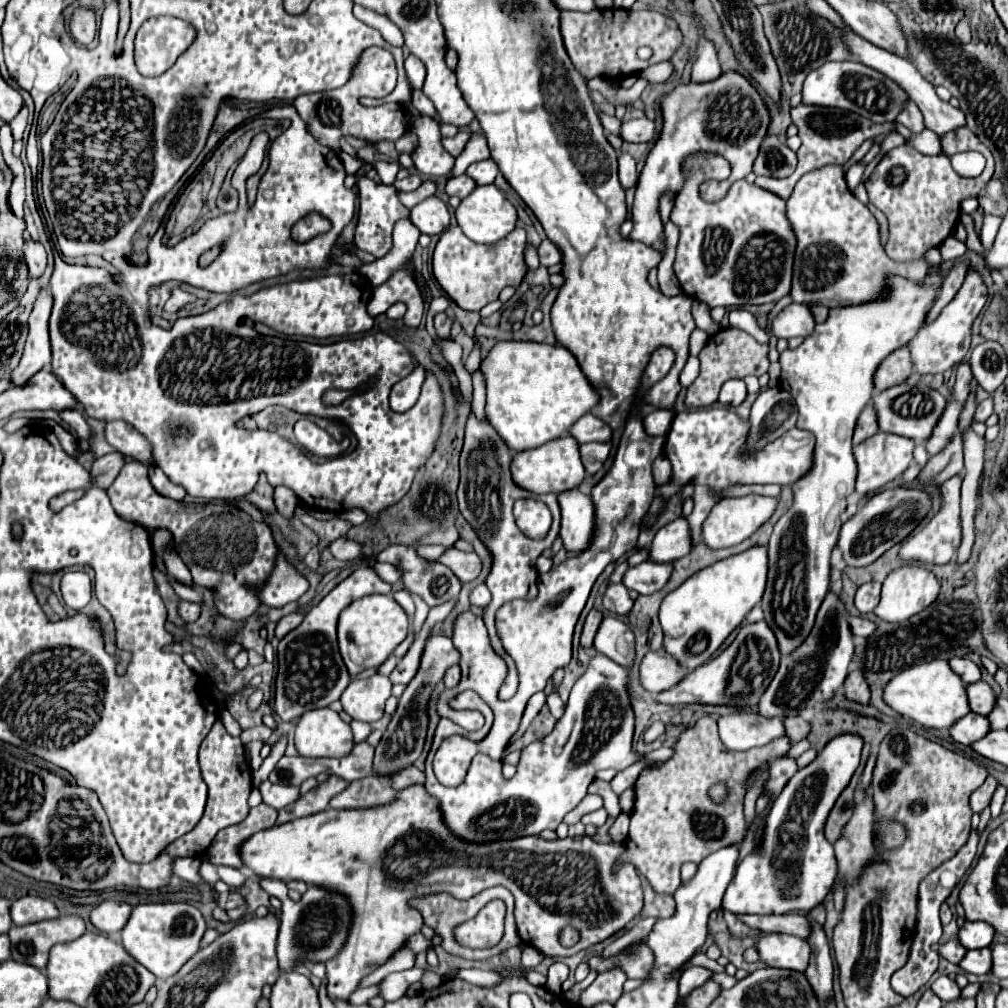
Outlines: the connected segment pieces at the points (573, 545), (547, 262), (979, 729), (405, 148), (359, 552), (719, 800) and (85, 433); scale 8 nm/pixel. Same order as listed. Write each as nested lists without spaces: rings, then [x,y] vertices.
[[[577,488],[561,492],[557,496],[561,508],[561,538],[563,546],[571,552],[587,548],[593,534],[593,502],[589,496],[581,494]]]
[[[543,240],[541,246],[539,246],[539,260],[543,266],[553,266],[553,264],[559,264],[561,260],[561,252],[559,248],[551,242],[551,240]]]
[[[967,714],[963,718],[959,718],[951,728],[949,728],[949,736],[955,740],[955,742],[961,742],[961,744],[971,744],[975,742],[975,738],[983,738],[983,734],[987,734],[989,730],[989,722],[985,716],[981,714]]]
[[[409,130],[409,132],[405,132],[405,134],[395,142],[395,146],[397,146],[397,152],[407,152],[407,154],[411,154],[411,150],[415,150],[415,146],[417,146],[417,136]]]
[[[347,536],[337,538],[337,540],[329,546],[329,550],[333,552],[333,556],[335,556],[337,560],[355,560],[355,558],[363,558],[363,546],[361,546],[359,542],[355,542],[355,540],[347,538]]]
[[[717,782],[709,788],[709,798],[711,798],[713,804],[723,804],[727,800],[727,794],[729,794],[729,790],[723,782]]]
[[[63,410],[63,412],[59,412],[59,416],[61,416],[63,422],[67,422],[79,434],[81,440],[91,438],[91,428],[87,426],[87,422],[85,422],[85,418],[79,410]]]

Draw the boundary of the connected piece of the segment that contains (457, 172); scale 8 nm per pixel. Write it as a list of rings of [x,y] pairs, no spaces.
[[[473,134],[469,144],[465,146],[465,150],[461,152],[461,156],[455,160],[455,168],[453,168],[453,176],[461,176],[465,174],[467,166],[473,164],[473,162],[479,162],[479,160],[485,160],[489,158],[489,148],[487,148],[487,140],[483,134]]]

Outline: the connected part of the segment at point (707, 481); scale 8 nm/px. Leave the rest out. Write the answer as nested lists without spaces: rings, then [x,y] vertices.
[[[701,408],[693,412],[679,412],[673,418],[673,424],[669,428],[669,454],[667,454],[667,438],[663,446],[665,458],[671,462],[671,480],[667,484],[655,486],[655,496],[661,496],[665,500],[663,508],[647,516],[643,520],[643,528],[651,528],[659,514],[665,510],[671,496],[675,496],[683,486],[693,484],[693,514],[689,516],[693,542],[701,542],[701,526],[705,518],[709,516],[711,508],[723,498],[721,494],[729,486],[743,486],[743,484],[779,484],[779,486],[791,486],[799,478],[803,478],[811,466],[813,466],[813,448],[815,448],[815,436],[807,430],[793,428],[785,432],[775,442],[767,444],[761,450],[745,452],[745,442],[749,438],[751,424],[749,420],[737,416],[735,412],[727,408]]]

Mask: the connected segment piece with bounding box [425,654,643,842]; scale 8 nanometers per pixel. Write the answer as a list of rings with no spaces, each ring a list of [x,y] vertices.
[[[595,654],[585,674],[575,682],[565,706],[565,714],[561,716],[561,720],[557,720],[555,730],[543,740],[537,740],[523,748],[517,772],[509,780],[501,774],[501,762],[495,762],[485,754],[477,754],[463,784],[459,784],[457,788],[439,784],[433,771],[433,759],[439,744],[453,734],[481,742],[493,724],[491,708],[475,692],[457,694],[449,700],[449,706],[453,710],[479,710],[485,716],[485,726],[477,732],[467,732],[447,718],[439,720],[433,736],[433,746],[425,760],[425,788],[431,796],[441,800],[443,820],[447,820],[451,832],[471,842],[511,840],[519,836],[539,834],[545,828],[555,830],[563,816],[585,798],[587,788],[599,770],[625,770],[631,764],[643,760],[643,754],[635,752],[631,746],[635,732],[635,714],[629,700],[629,672],[603,654]]]

